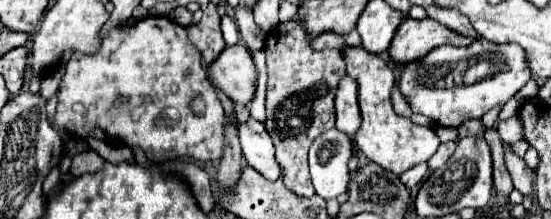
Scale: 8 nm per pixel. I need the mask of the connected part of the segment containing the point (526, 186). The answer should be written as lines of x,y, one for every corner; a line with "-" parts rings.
505,144
505,160
507,160
507,168
511,172
515,190
519,190
523,196
535,200
535,190
533,190
535,174
533,174
533,170
527,168
527,164
523,162
523,158
519,158
517,154
511,152
509,144

